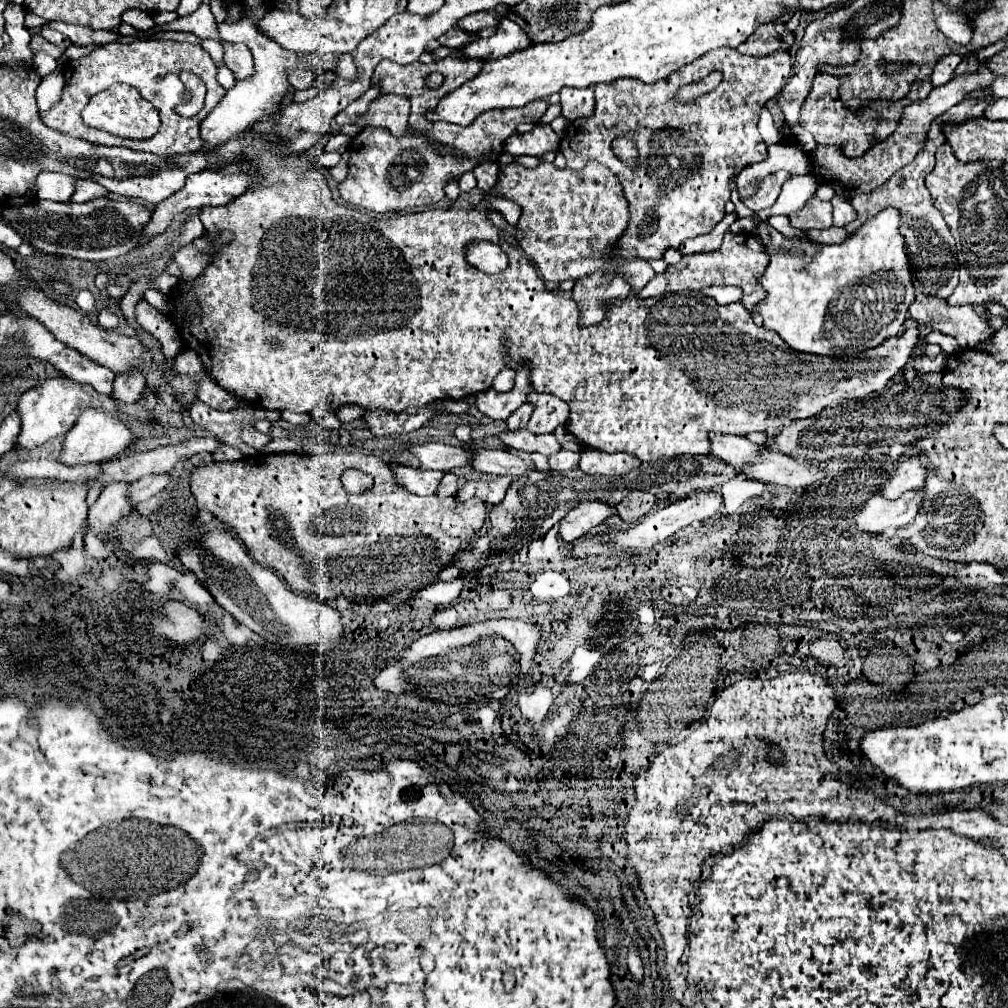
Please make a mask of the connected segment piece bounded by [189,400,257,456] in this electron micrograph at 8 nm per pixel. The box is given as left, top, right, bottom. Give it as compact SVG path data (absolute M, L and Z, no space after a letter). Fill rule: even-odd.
M197 400L191 404L189 414L191 414L195 424L199 424L203 430L211 432L223 444L229 444L231 448L241 450L243 456L257 454L257 450L243 444L239 438L241 424L249 424L253 420L253 408L243 408L237 412L221 412L221 410L207 406L205 402Z

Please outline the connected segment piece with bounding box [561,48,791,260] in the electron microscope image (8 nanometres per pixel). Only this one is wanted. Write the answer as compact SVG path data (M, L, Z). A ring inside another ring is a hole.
M731 48L719 49L710 50L655 84L643 84L633 78L597 84L593 114L571 122L567 128L567 136L561 142L561 152L567 158L567 168L583 170L587 162L597 160L609 170L613 170L619 182L623 184L623 194L631 206L631 220L619 242L617 252L625 260L661 258L665 248L679 248L685 238L709 234L725 216L725 202L731 198L731 180L737 178L739 172L749 164L767 160L767 144L763 142L757 130L759 110L767 100L775 98L787 84L791 74L791 54L779 50L767 56L745 56ZM715 70L723 72L723 82L715 90L705 96L699 96L695 102L689 104L671 104L678 101L676 95L683 84L698 82ZM619 136L627 136L635 142L639 152L637 168L629 168L613 154L611 144Z

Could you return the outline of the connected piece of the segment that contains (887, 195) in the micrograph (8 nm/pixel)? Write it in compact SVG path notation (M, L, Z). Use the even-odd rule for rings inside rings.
M987 94L983 98L965 98L963 102L959 102L951 110L947 110L941 118L937 118L933 122L923 150L915 156L915 160L909 166L897 170L893 174L893 178L889 178L885 184L881 184L871 194L859 194L859 196L851 198L851 206L857 210L857 220L853 220L851 224L845 226L845 230L849 230L849 234L855 232L859 226L865 224L865 220L869 220L873 214L881 212L887 206L895 206L901 210L901 214L905 214L905 226L901 226L901 234L905 234L905 240L909 246L909 262L913 266L913 284L915 284L917 292L947 298L959 284L959 274L957 274L959 264L957 264L957 256L955 256L955 240L943 220L943 214L933 206L931 194L925 188L925 176L935 166L935 150L945 142L945 136L941 134L941 122L949 122L949 120L961 122L961 118L983 116L985 108L989 104L993 104L993 100L995 100L993 94Z

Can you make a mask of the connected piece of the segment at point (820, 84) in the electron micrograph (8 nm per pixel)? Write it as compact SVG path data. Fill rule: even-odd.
M817 74L815 82L813 82L813 90L809 92L803 108L801 108L801 124L805 130L811 132L815 136L815 140L819 144L837 144L845 150L845 154L849 156L861 156L867 148L869 148L869 134L875 132L877 122L873 122L873 106L865 106L861 110L861 114L853 114L841 100L839 100L839 92L837 92L837 78L829 76L829 74Z

